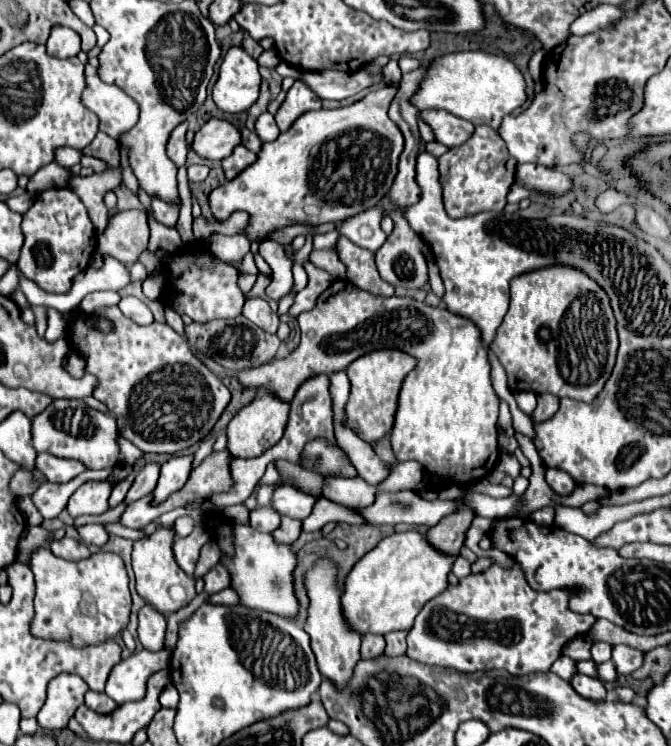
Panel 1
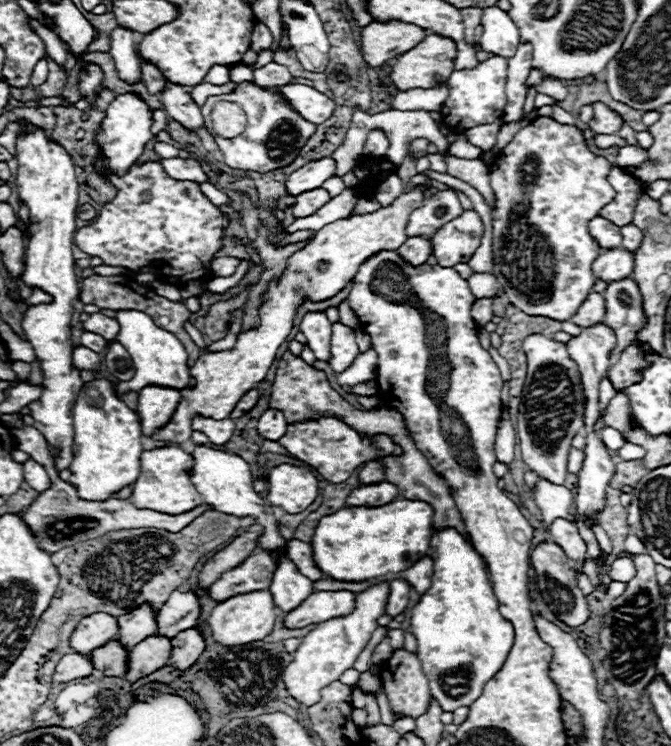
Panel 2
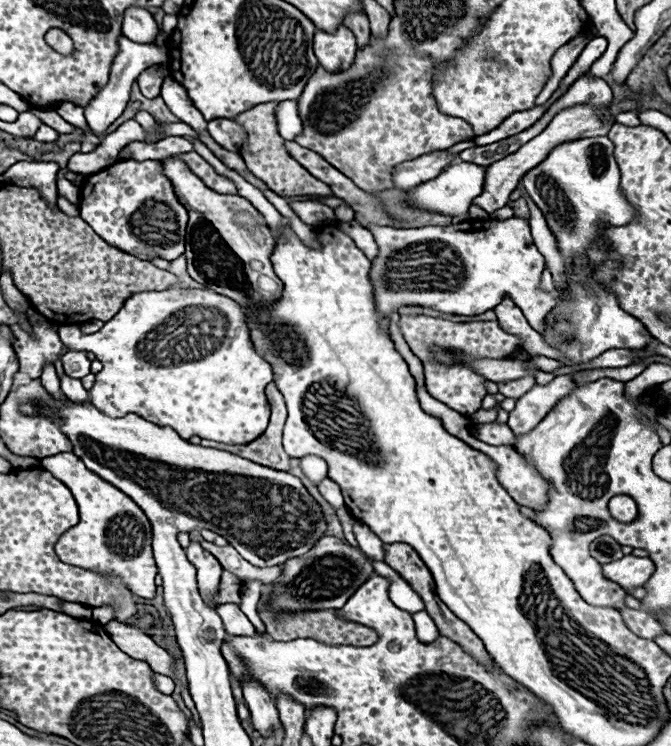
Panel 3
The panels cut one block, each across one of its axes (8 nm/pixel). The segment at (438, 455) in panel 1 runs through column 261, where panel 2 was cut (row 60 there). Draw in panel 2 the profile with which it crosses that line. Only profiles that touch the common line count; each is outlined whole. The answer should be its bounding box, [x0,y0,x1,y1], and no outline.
[362,22,428,66]

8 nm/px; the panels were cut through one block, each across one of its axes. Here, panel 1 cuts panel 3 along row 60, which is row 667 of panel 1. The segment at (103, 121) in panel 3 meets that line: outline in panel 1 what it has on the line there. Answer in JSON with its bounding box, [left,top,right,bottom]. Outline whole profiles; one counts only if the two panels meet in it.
[106,648,170,704]

